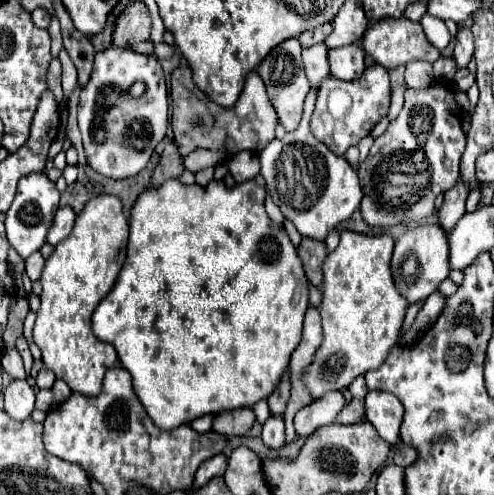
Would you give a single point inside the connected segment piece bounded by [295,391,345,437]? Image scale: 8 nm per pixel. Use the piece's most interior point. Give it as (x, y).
(323, 411)

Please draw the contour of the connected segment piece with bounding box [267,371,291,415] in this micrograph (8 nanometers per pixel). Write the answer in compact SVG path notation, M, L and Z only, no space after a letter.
M287 371L283 375L281 383L277 385L277 389L273 391L273 395L269 395L269 399L267 399L271 415L281 415L285 411L285 405L289 401L289 393L291 393L291 383L289 383L289 371Z

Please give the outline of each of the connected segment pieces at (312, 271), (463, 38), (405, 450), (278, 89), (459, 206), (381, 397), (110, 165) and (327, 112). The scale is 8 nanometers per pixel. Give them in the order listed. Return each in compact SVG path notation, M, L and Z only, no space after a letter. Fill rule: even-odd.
M303 239L299 245L299 257L303 259L303 267L307 271L309 281L321 289L323 285L323 261L327 257L327 247L321 241Z
M469 27L461 29L455 37L455 49L453 49L453 61L457 65L457 69L467 67L467 63L473 57L473 35L469 33Z
M399 441L395 445L395 457L393 457L393 461L399 467L409 467L409 465L413 465L417 461L417 449L407 445L407 443L403 443L403 441Z
M287 39L281 45L277 45L267 55L267 59L257 67L257 73L267 85L267 95L275 107L279 123L285 127L285 131L295 131L301 121L305 95L309 91L309 79L303 71L303 61L301 61L301 43L297 39Z
M463 177L457 179L457 183L445 193L445 201L439 209L439 223L449 233L455 223L465 215L465 201L469 195L469 187L465 185Z
M369 391L365 397L367 421L377 429L377 433L391 445L399 441L399 427L403 421L403 403L387 391Z
M117 47L97 53L95 63L93 63L91 81L87 83L85 89L81 89L81 99L79 99L79 129L81 129L81 137L83 137L83 149L85 149L87 163L103 177L109 177L115 181L137 175L139 171L145 169L151 153L155 151L155 147L163 141L163 137L167 133L167 125L169 125L167 113L169 113L167 83L165 83L165 73L163 73L157 57L139 55L131 49L117 49ZM139 81L145 85L145 91L135 97L131 93L131 89Z
M381 65L367 67L363 77L355 81L341 81L329 75L319 85L317 105L311 115L311 133L335 155L343 155L351 145L357 145L365 135L369 135L369 131L381 121L381 117L387 115L389 97L389 75Z

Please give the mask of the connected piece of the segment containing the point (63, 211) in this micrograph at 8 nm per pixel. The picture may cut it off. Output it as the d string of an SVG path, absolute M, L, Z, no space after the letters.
M61 207L61 209L57 211L57 215L55 215L55 221L53 221L49 233L47 233L47 243L53 245L53 247L55 247L57 243L61 243L61 241L71 233L73 223L75 223L75 213L73 213L73 209L71 209L71 207Z

